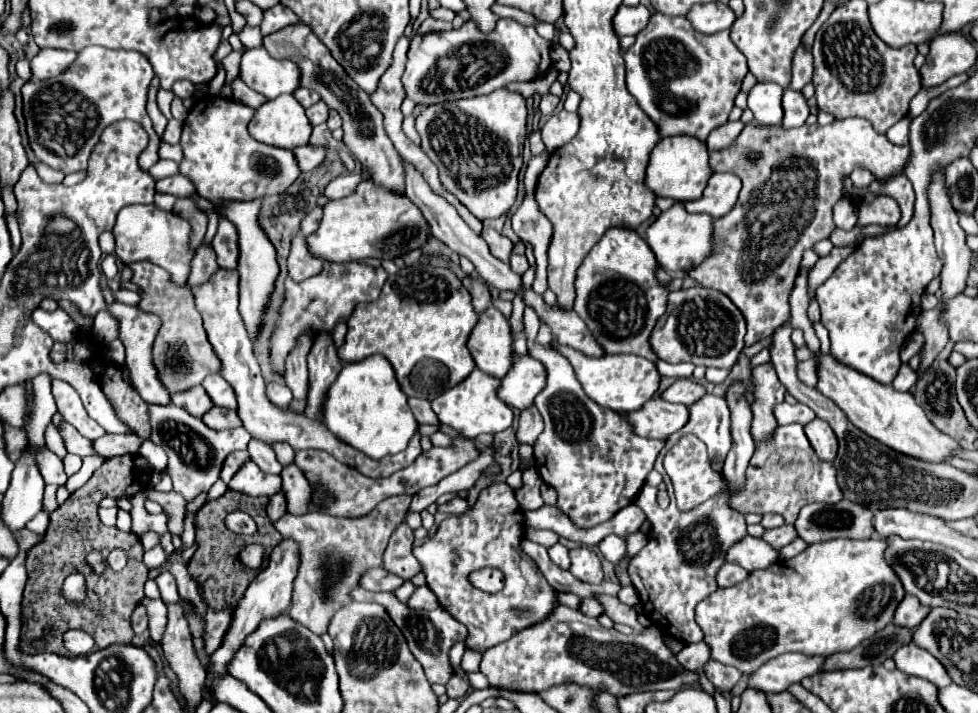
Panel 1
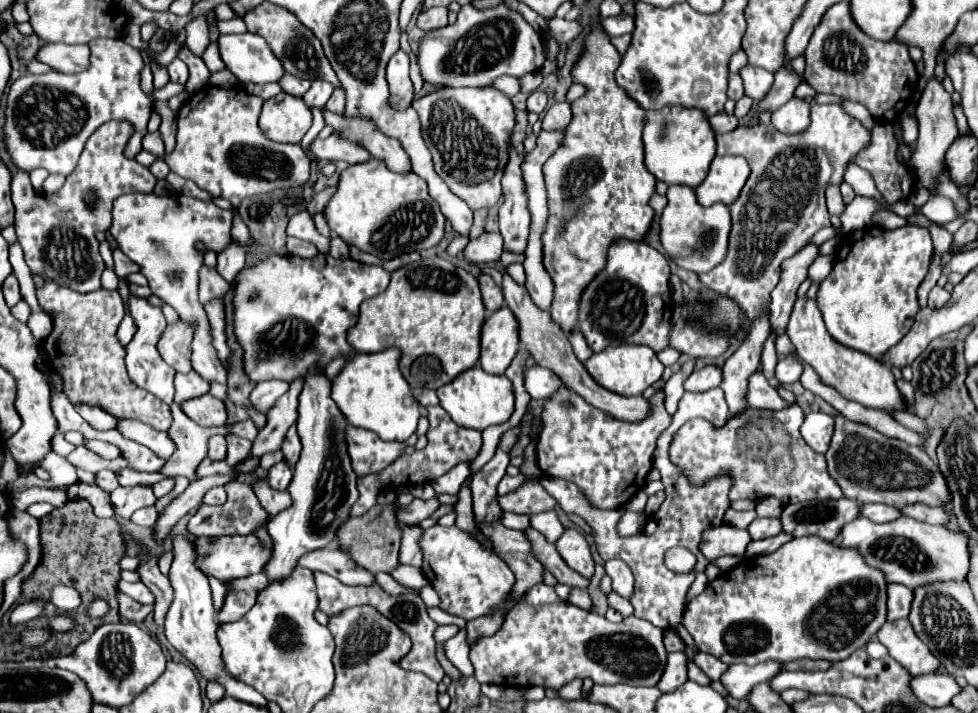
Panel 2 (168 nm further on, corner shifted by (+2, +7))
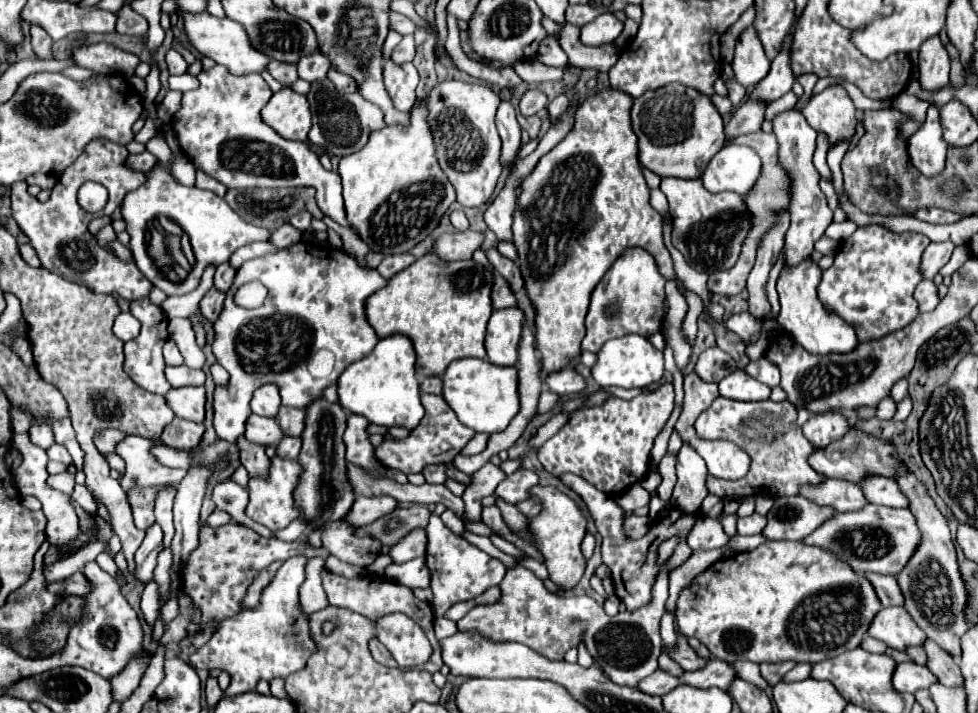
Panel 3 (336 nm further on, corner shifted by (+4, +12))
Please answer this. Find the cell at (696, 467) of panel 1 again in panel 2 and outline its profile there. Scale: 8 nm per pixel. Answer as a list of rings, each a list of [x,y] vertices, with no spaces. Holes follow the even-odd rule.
[[[796,403],[782,411],[746,409],[728,417],[722,427],[714,427],[704,419],[692,419],[674,435],[670,455],[696,485],[724,471],[732,471],[734,487],[730,489],[730,501],[776,497],[784,505],[790,505],[808,499],[840,499],[842,491],[828,477],[824,455],[812,451],[800,435],[802,421],[804,413]]]

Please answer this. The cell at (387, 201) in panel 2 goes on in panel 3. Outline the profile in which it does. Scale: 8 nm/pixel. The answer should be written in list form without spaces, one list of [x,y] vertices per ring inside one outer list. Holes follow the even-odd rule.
[[[414,106],[410,112],[412,122],[408,128],[386,126],[370,134],[368,144],[350,156],[344,156],[338,166],[338,174],[342,178],[346,218],[350,220],[350,226],[358,232],[358,236],[368,244],[368,248],[380,254],[410,252],[438,226],[442,214],[454,202],[454,188],[446,180],[444,172],[438,168],[438,162],[434,158],[434,142],[426,124],[426,110]]]

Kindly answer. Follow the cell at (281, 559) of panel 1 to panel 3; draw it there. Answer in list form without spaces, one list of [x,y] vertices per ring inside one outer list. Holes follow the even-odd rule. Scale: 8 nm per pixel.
[[[316,398],[312,400],[306,408],[306,420],[304,420],[304,432],[302,432],[302,450],[298,456],[298,464],[302,466],[300,478],[298,478],[298,486],[294,490],[294,506],[300,508],[300,520],[308,522],[310,530],[316,528],[328,528],[332,522],[342,520],[352,504],[354,504],[354,486],[348,478],[348,462],[346,462],[346,444],[344,444],[344,430],[346,430],[346,412],[340,408],[340,404],[336,402],[328,402],[324,398]]]

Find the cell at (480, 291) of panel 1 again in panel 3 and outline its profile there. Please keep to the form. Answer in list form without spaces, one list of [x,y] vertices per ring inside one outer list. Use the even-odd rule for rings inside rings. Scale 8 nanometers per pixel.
[[[494,274],[494,284],[492,284],[492,306],[494,308],[508,308],[516,304],[516,296],[510,292],[510,286],[506,280],[498,274]]]

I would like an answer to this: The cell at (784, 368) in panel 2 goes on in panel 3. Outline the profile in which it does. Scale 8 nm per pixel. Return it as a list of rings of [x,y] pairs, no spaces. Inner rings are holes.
[[[764,356],[758,358],[758,360],[754,360],[754,362],[750,362],[744,370],[746,370],[750,376],[754,376],[756,380],[768,384],[770,388],[778,386],[778,382],[780,382],[780,370],[778,370],[778,366],[772,364],[772,362],[770,362],[768,358],[764,358]]]

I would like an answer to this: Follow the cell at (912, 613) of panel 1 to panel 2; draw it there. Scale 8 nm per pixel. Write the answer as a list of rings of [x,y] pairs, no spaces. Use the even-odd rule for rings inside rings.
[[[888,583],[888,621],[904,619],[910,613],[912,605],[912,591],[904,585]]]

